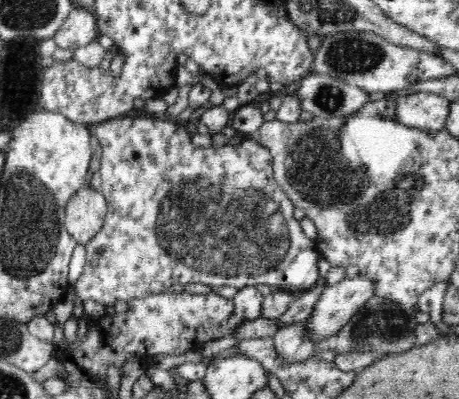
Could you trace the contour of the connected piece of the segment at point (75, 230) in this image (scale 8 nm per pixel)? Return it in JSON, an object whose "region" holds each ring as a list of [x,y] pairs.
{"region":[[[83,186],[66,204],[65,230],[77,243],[86,245],[101,230],[107,211],[107,199],[100,189]]]}

